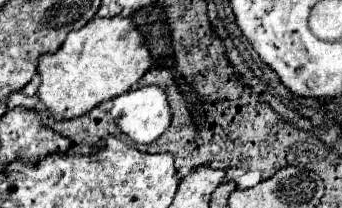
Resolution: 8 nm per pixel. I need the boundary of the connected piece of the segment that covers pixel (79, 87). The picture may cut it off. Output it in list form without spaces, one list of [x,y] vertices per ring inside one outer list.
[[[94,17],[82,29],[70,33],[56,53],[46,53],[38,59],[38,97],[56,121],[74,119],[88,113],[98,103],[132,89],[150,65],[152,57],[148,47],[130,19]]]

